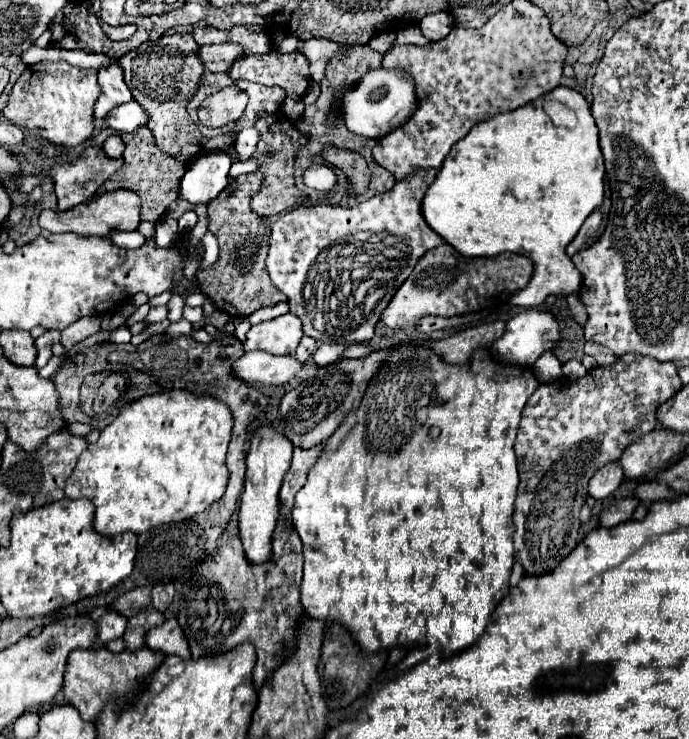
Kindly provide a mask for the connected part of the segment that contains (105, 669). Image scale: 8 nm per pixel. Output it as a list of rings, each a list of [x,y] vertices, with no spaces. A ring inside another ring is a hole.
[[[94,645],[92,649],[76,649],[68,657],[66,673],[64,673],[64,697],[70,705],[74,705],[80,715],[96,723],[100,711],[104,709],[104,703],[118,701],[122,705],[128,705],[136,699],[136,695],[144,689],[146,679],[162,665],[166,657],[160,651],[152,651],[148,647],[142,647],[140,651],[122,651],[112,653],[104,649],[102,645]]]

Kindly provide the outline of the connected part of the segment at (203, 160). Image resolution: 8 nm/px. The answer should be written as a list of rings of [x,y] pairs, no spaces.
[[[214,151],[200,157],[190,165],[180,181],[180,199],[192,205],[206,205],[218,197],[218,193],[229,183],[230,157],[228,153]]]

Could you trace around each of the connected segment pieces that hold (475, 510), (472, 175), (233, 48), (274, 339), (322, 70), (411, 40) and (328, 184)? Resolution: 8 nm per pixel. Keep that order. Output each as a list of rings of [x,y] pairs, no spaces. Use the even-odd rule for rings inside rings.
[[[402,347],[388,357],[388,363],[378,371],[378,375],[370,381],[368,391],[362,399],[362,405],[344,419],[340,431],[336,431],[326,443],[320,459],[308,473],[306,485],[298,491],[296,503],[292,509],[294,527],[304,545],[304,577],[300,585],[300,601],[304,611],[312,619],[340,623],[350,631],[350,637],[364,653],[376,653],[380,649],[392,647],[416,647],[426,639],[426,649],[434,659],[444,655],[458,653],[472,643],[476,643],[486,625],[494,619],[494,609],[498,601],[508,593],[508,579],[514,565],[514,544],[512,534],[512,513],[514,501],[518,493],[518,469],[514,455],[514,439],[520,423],[520,413],[526,399],[536,391],[538,379],[528,367],[504,367],[492,361],[486,349],[474,351],[474,359],[468,367],[446,365],[438,355],[424,347]],[[430,427],[440,429],[440,437],[432,441],[428,437]]]
[[[556,87],[554,99],[566,107],[576,109],[578,127],[554,127],[544,113],[544,97],[504,115],[496,115],[472,127],[472,131],[452,147],[444,159],[436,181],[426,191],[422,201],[422,215],[426,223],[464,257],[484,257],[492,253],[526,253],[534,261],[534,277],[524,291],[518,291],[512,305],[540,307],[546,297],[568,297],[580,287],[580,273],[566,255],[566,245],[576,237],[582,221],[598,209],[604,201],[604,155],[600,149],[598,127],[592,117],[590,101],[574,87]]]
[[[220,43],[220,45],[202,45],[198,49],[204,65],[206,65],[206,71],[228,71],[236,59],[244,57],[244,49],[236,43]]]
[[[286,313],[276,319],[254,325],[244,341],[246,351],[266,351],[272,355],[292,355],[302,339],[302,323],[296,315]]]
[[[308,39],[300,41],[298,51],[302,51],[310,61],[310,75],[316,83],[320,83],[326,75],[326,65],[334,55],[344,55],[348,51],[348,43],[336,43],[328,39]]]
[[[409,25],[406,29],[402,31],[397,31],[397,37],[395,39],[394,45],[397,44],[413,44],[413,45],[428,45],[430,41],[422,35],[422,31],[417,27],[417,25]]]
[[[314,163],[314,165],[310,165],[310,169],[306,167],[302,173],[302,179],[304,179],[304,185],[308,185],[312,189],[320,189],[320,191],[328,191],[336,183],[334,171],[324,163]]]

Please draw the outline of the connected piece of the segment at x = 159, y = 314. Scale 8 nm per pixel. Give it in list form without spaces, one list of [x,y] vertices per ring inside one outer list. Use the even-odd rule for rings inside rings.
[[[158,305],[158,307],[152,307],[150,313],[146,315],[146,321],[148,323],[158,323],[158,321],[164,321],[168,317],[168,307],[166,305]]]

